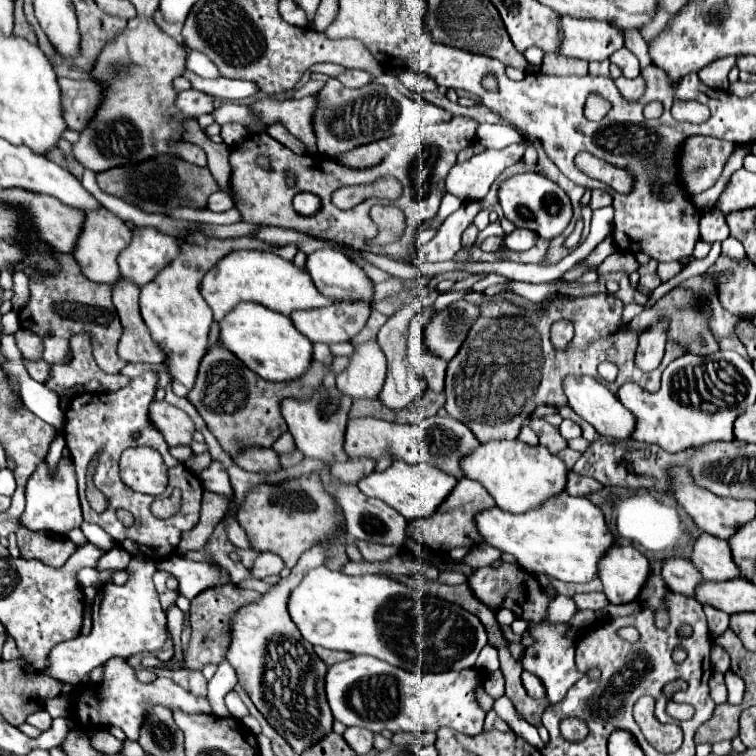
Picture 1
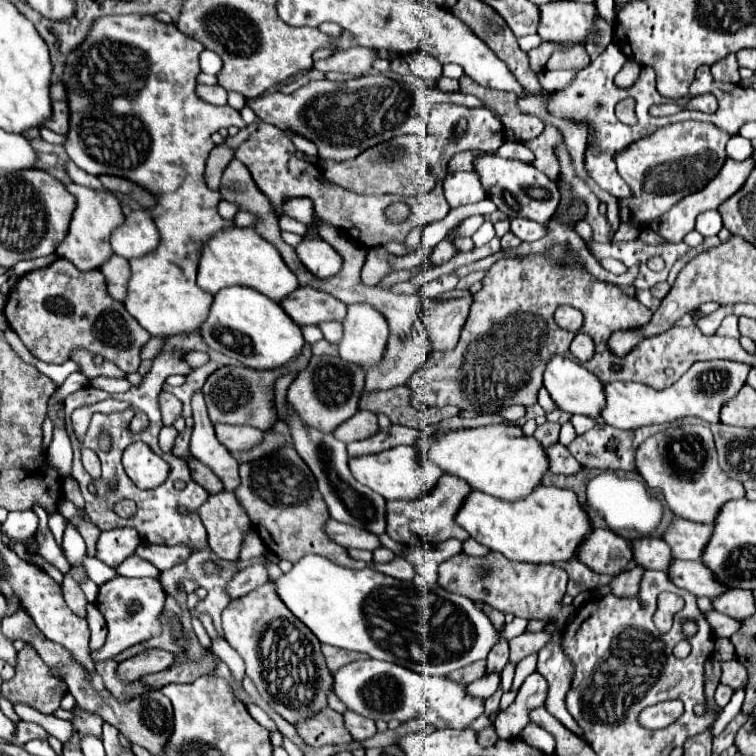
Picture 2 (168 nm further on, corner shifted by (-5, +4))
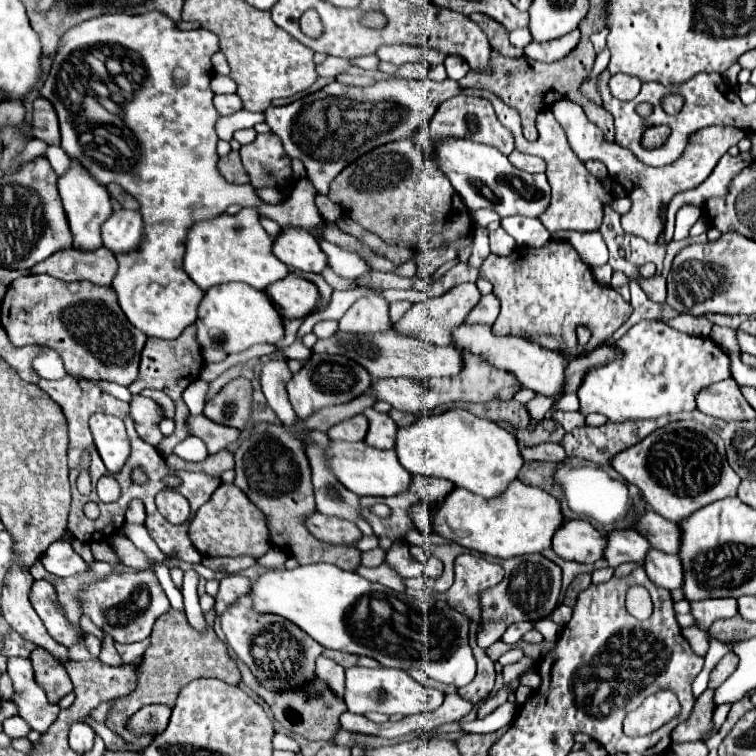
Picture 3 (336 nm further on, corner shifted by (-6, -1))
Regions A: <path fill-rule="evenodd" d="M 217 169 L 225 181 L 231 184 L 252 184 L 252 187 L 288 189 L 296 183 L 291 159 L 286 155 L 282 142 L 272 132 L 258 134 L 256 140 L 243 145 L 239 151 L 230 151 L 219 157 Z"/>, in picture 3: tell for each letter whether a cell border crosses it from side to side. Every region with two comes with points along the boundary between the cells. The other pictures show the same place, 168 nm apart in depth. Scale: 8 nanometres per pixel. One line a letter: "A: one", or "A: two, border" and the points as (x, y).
A: two, border (239, 151), (241, 164), (251, 183)

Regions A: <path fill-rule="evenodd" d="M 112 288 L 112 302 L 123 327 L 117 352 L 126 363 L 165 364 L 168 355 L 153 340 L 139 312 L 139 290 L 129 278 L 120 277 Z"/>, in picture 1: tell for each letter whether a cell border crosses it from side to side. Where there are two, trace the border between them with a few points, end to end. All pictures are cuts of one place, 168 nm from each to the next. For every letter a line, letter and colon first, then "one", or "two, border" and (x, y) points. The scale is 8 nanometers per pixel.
A: one

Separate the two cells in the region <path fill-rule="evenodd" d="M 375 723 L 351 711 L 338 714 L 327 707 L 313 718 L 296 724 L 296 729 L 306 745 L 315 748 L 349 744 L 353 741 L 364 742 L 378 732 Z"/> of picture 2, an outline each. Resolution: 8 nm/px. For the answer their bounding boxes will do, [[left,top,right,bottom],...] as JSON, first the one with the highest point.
[[296,707,354,747],[342,711,378,742]]

